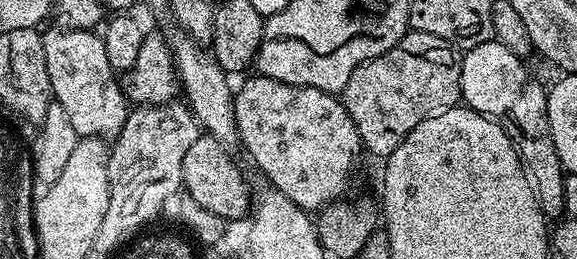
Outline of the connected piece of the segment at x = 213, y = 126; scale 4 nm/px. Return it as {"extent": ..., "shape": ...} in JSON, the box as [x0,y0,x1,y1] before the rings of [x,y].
{"extent":[172,34,238,148],"shape":[[[178,34],[172,40],[173,61],[177,66],[177,77],[179,85],[182,87],[183,97],[186,105],[200,123],[200,129],[209,138],[216,138],[220,145],[225,148],[235,147],[238,142],[236,133],[236,121],[234,120],[234,86],[231,86],[229,75],[225,74],[215,61],[207,53],[204,54],[201,45],[195,38],[184,34]]]}

